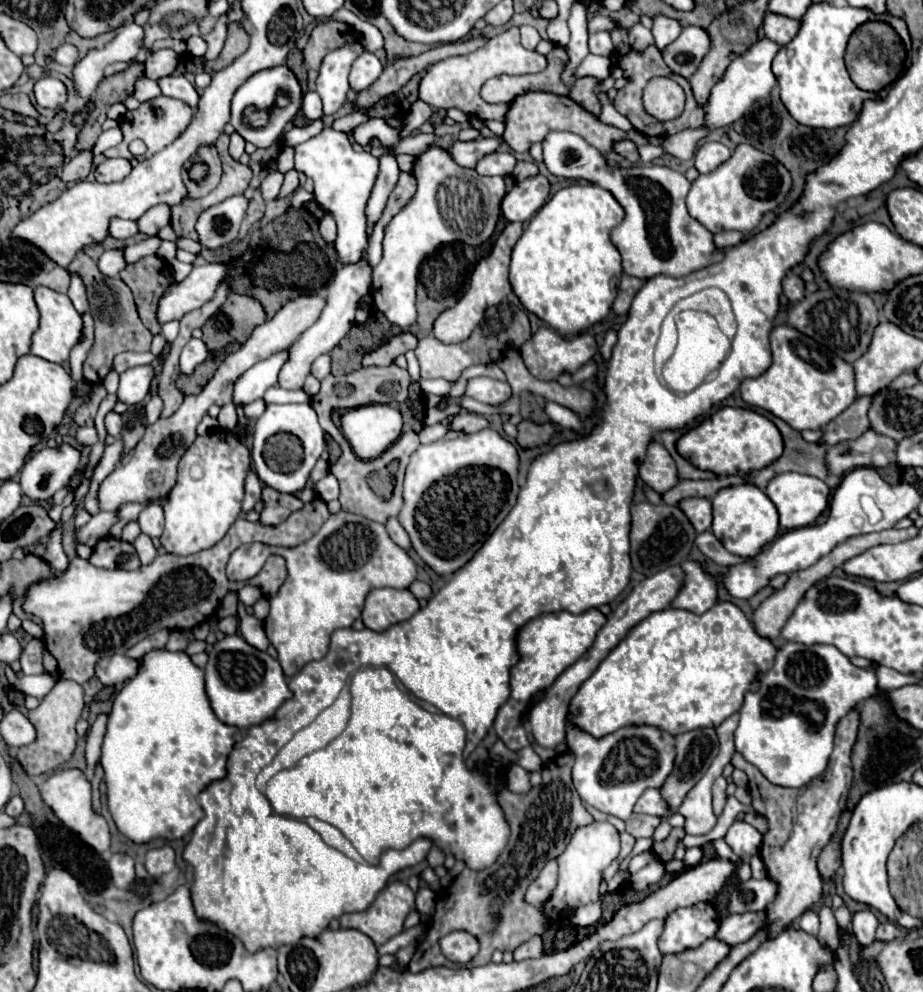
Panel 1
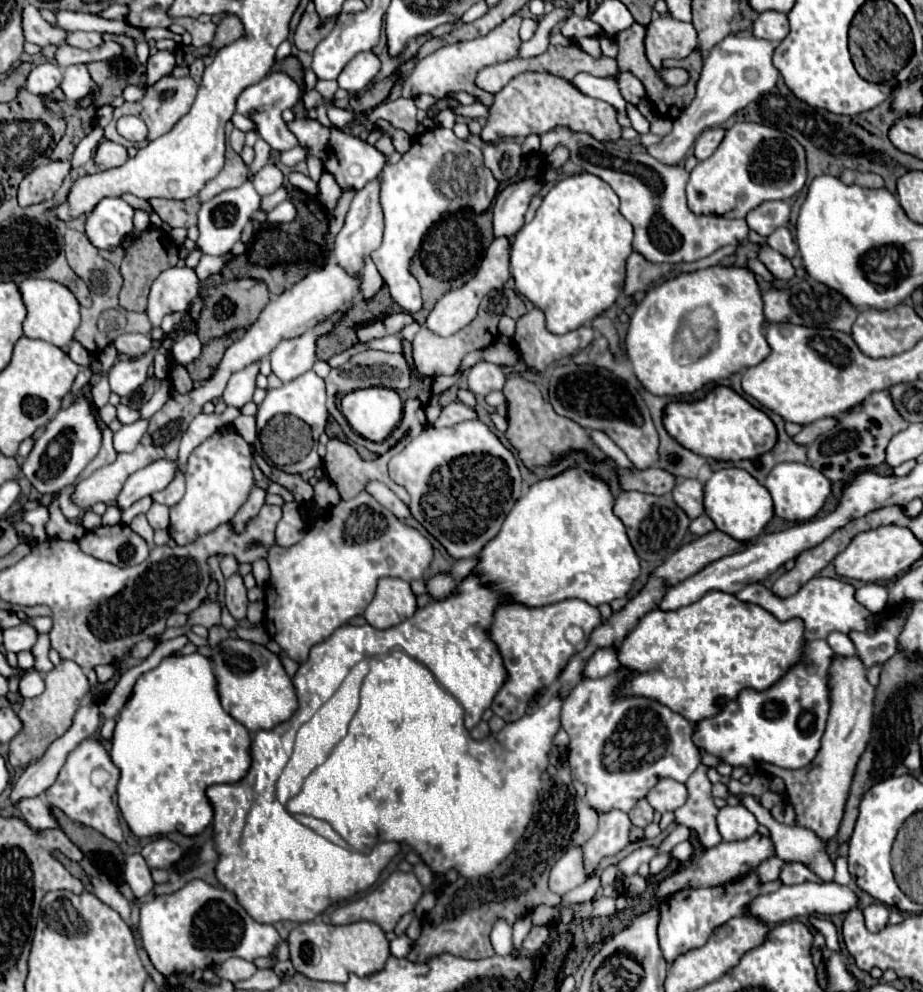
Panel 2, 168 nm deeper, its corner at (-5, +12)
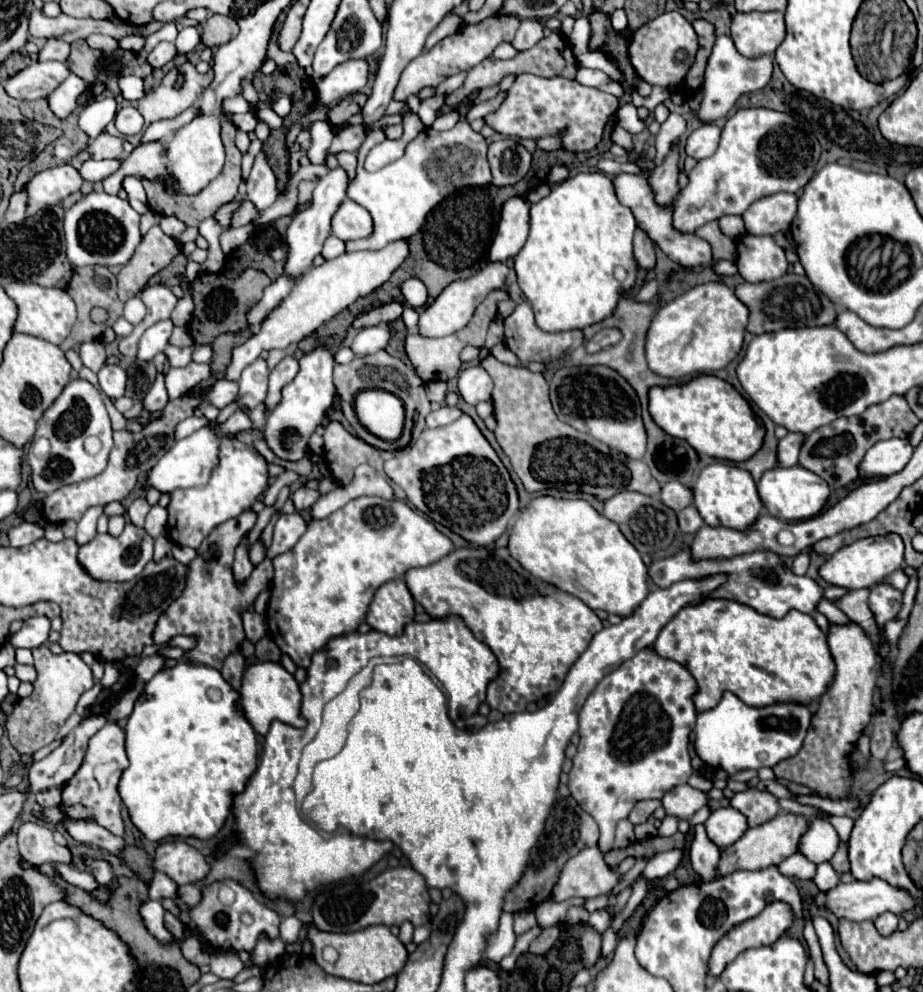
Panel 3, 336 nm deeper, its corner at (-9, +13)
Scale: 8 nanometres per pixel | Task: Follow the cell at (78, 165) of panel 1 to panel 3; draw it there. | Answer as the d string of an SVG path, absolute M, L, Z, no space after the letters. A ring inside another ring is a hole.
M21 189L17 193L13 193L11 197L11 203L9 203L9 209L5 213L5 221L9 223L21 223L25 219L25 211L27 211L27 189Z

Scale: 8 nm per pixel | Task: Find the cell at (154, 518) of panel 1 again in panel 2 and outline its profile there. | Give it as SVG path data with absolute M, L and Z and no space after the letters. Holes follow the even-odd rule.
M153 502L153 506L147 512L147 520L149 524L157 530L157 528L169 528L169 508L163 504Z

